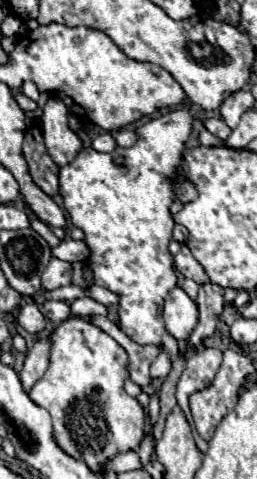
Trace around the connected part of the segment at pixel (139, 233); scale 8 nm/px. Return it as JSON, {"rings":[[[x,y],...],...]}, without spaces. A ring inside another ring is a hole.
{"rings":[[[188,108],[172,110],[154,118],[136,130],[138,140],[130,148],[116,148],[110,154],[96,152],[94,148],[82,148],[80,154],[68,166],[60,168],[60,196],[64,198],[64,208],[76,228],[84,232],[84,242],[90,250],[88,266],[94,274],[96,286],[108,288],[120,296],[120,328],[134,342],[146,346],[156,346],[160,354],[150,366],[152,378],[166,378],[172,366],[172,358],[178,358],[178,342],[166,332],[160,306],[166,294],[176,286],[176,274],[172,268],[172,254],[168,252],[168,242],[172,236],[174,220],[170,216],[172,204],[172,180],[168,174],[174,174],[182,162],[184,144],[192,132],[192,114]],[[112,156],[124,156],[124,166],[116,166]]]}

